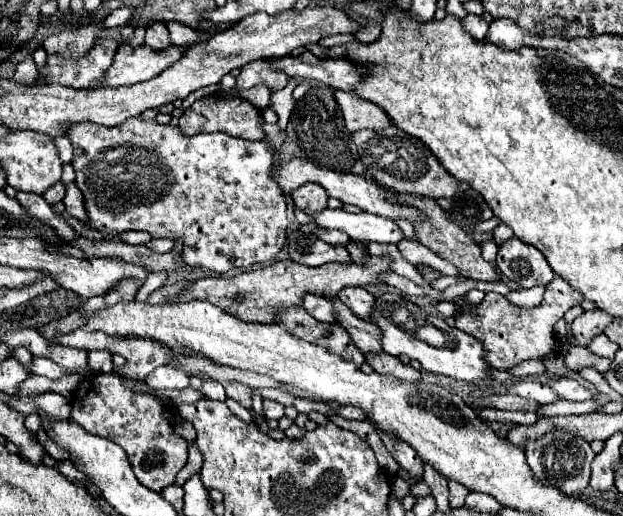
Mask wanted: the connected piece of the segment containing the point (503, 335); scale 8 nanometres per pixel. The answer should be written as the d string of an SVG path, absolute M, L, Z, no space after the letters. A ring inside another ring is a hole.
M554 278L546 286L544 300L534 308L520 308L520 306L512 304L506 296L488 292L478 308L456 316L456 328L482 340L484 350L486 350L486 360L490 360L492 368L510 370L524 360L546 358L546 356L558 354L560 342L550 342L550 338L556 336L554 324L564 316L566 310L580 304L582 300L584 300L584 296L562 278Z

